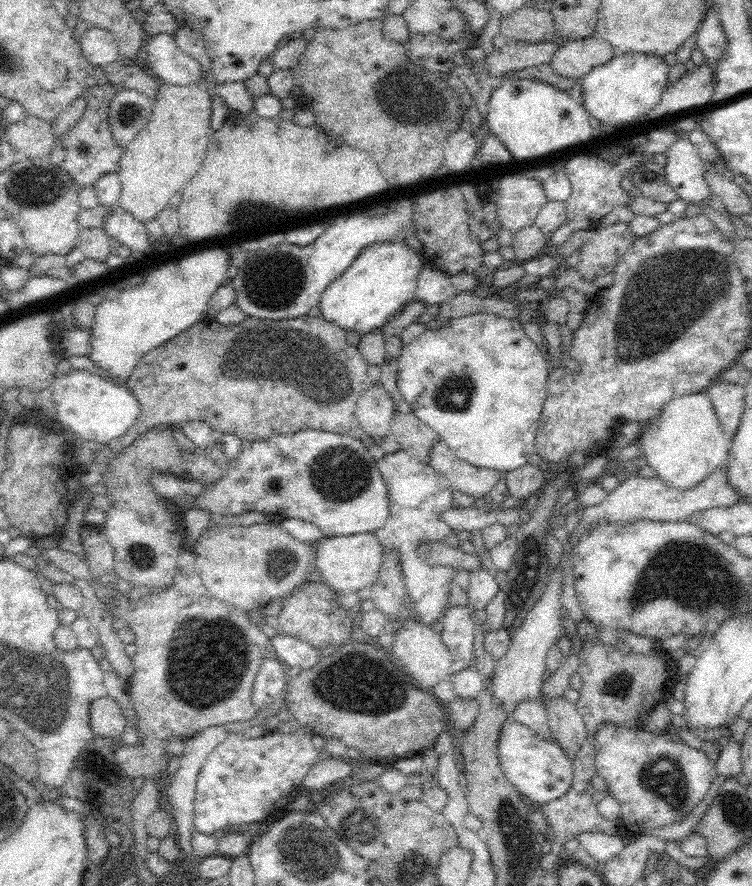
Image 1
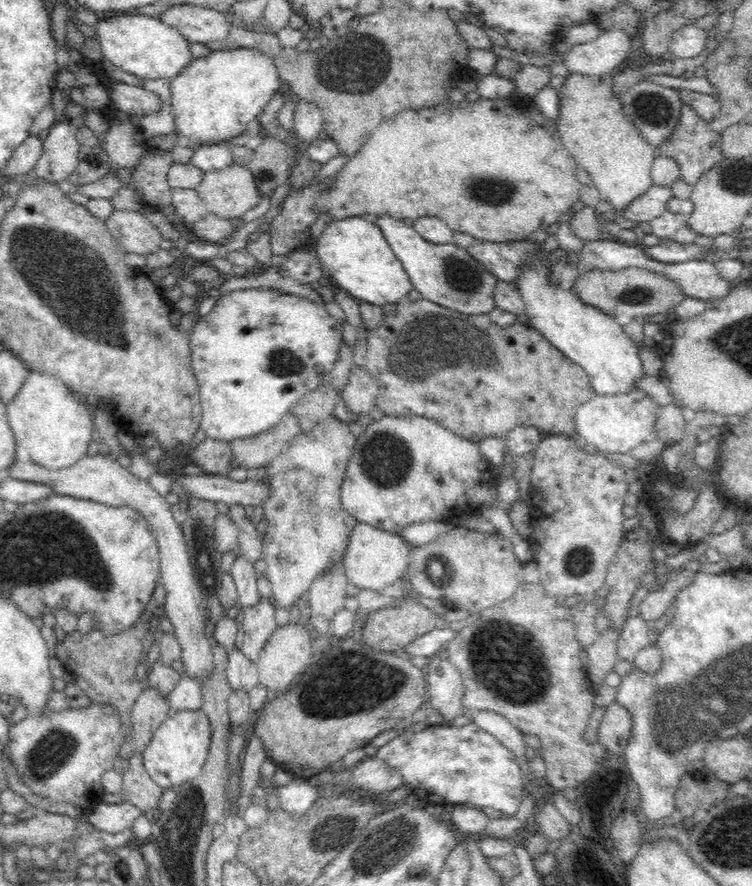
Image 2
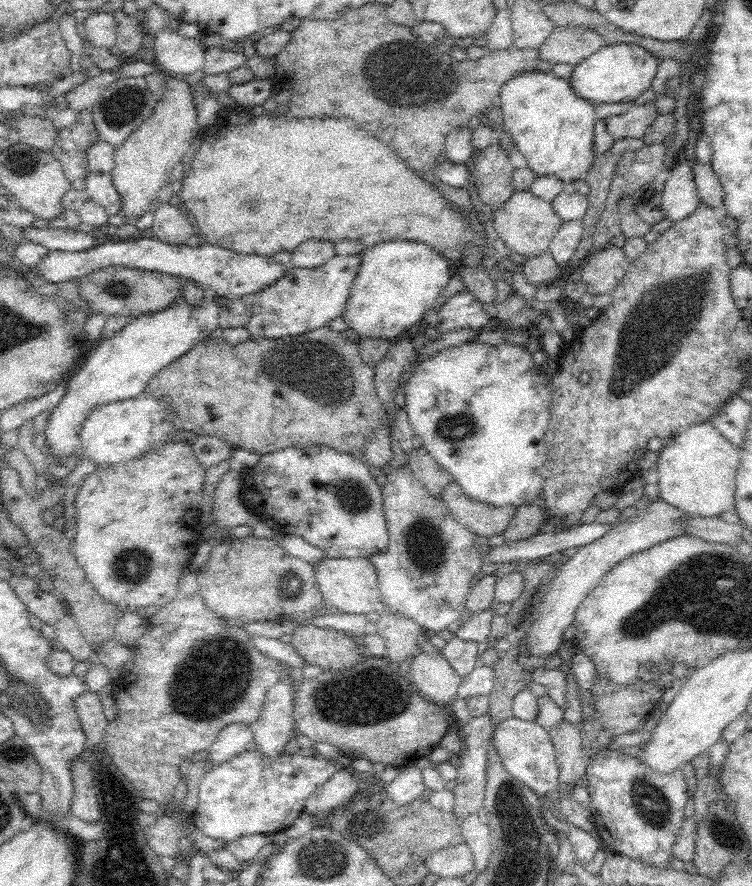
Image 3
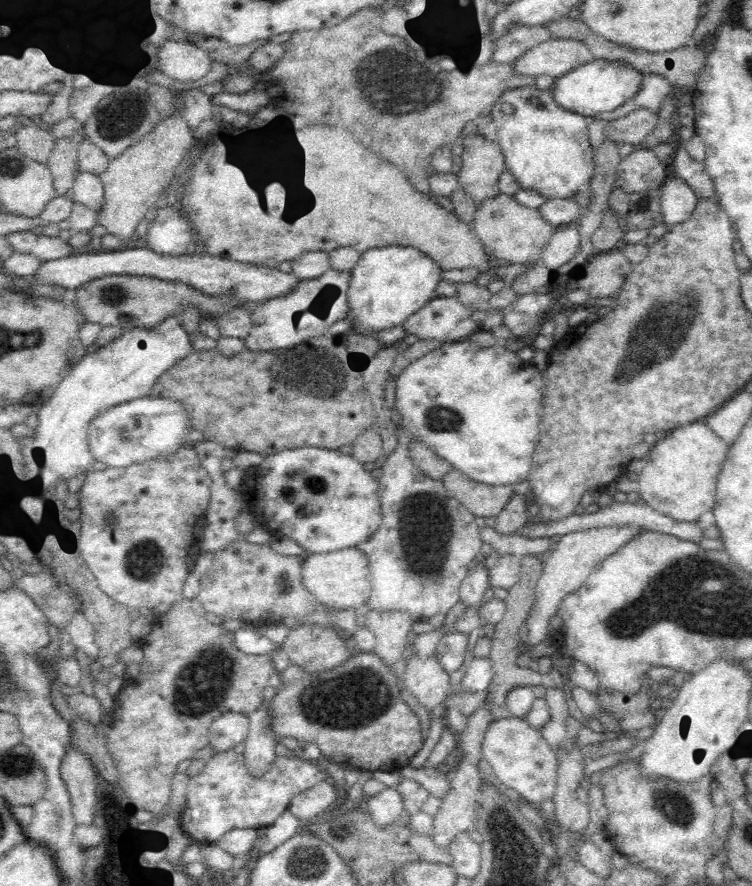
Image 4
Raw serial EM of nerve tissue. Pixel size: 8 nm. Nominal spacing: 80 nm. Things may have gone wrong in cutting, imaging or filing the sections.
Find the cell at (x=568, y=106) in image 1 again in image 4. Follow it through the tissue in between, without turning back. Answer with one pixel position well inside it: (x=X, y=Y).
(x=549, y=151)

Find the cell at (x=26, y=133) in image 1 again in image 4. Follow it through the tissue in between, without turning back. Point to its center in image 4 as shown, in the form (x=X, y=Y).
(x=34, y=143)

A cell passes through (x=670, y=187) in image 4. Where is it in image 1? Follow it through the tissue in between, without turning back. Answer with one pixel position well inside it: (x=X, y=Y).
(x=684, y=171)

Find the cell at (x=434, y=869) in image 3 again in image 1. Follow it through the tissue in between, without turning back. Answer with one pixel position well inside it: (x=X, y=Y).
(x=454, y=868)

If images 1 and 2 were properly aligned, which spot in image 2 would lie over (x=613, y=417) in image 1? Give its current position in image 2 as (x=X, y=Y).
(x=120, y=392)

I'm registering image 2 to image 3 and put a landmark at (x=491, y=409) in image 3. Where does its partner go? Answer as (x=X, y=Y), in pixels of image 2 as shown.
(x=256, y=351)

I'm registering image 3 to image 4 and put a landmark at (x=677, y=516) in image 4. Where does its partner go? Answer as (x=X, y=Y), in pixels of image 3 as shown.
(x=697, y=519)

